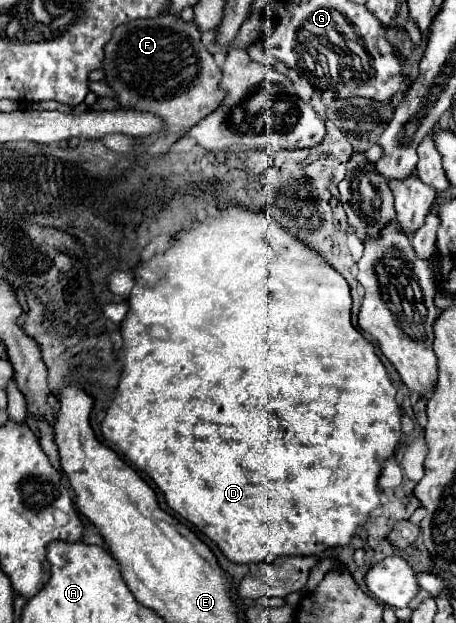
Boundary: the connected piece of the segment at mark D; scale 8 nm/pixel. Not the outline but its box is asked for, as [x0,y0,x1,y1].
[100,207,402,563]

